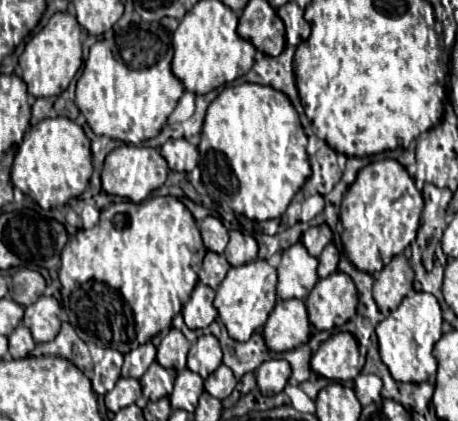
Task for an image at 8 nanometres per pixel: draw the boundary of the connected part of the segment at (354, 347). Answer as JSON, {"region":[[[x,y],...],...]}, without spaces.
{"region":[[[336,333],[312,355],[312,371],[332,381],[350,381],[360,373],[358,343],[350,333]]]}

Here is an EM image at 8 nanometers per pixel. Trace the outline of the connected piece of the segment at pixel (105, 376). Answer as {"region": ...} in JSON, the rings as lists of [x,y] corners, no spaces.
{"region":[[[106,349],[104,359],[94,365],[91,379],[92,389],[97,395],[105,395],[120,377],[122,369],[122,353],[114,349]]]}

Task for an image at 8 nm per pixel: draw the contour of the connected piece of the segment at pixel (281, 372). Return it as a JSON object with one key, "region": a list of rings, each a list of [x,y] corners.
{"region":[[[270,359],[256,369],[256,381],[262,395],[270,397],[280,393],[290,379],[290,365],[284,359]]]}

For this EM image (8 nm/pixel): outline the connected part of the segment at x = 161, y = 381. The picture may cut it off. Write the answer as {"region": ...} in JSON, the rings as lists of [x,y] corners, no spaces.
{"region":[[[156,361],[148,367],[148,371],[140,377],[142,385],[142,397],[146,401],[158,401],[162,397],[168,397],[172,387],[174,387],[176,371],[160,367]]]}

